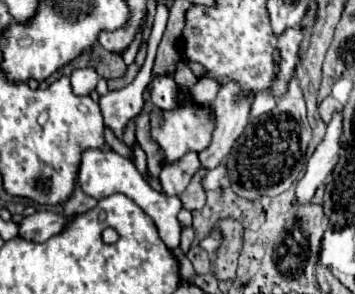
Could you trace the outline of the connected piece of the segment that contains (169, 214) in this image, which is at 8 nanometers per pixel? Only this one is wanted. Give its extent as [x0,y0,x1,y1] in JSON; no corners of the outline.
[80,148,182,248]

